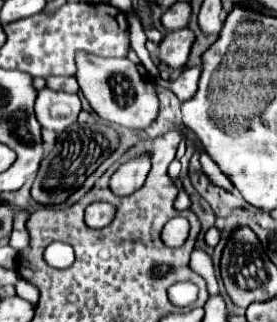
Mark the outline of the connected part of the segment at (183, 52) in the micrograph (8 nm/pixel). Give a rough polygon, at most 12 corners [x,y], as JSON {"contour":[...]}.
{"contour":[[188,28],[168,32],[160,60],[172,68],[188,62],[196,34]]}

